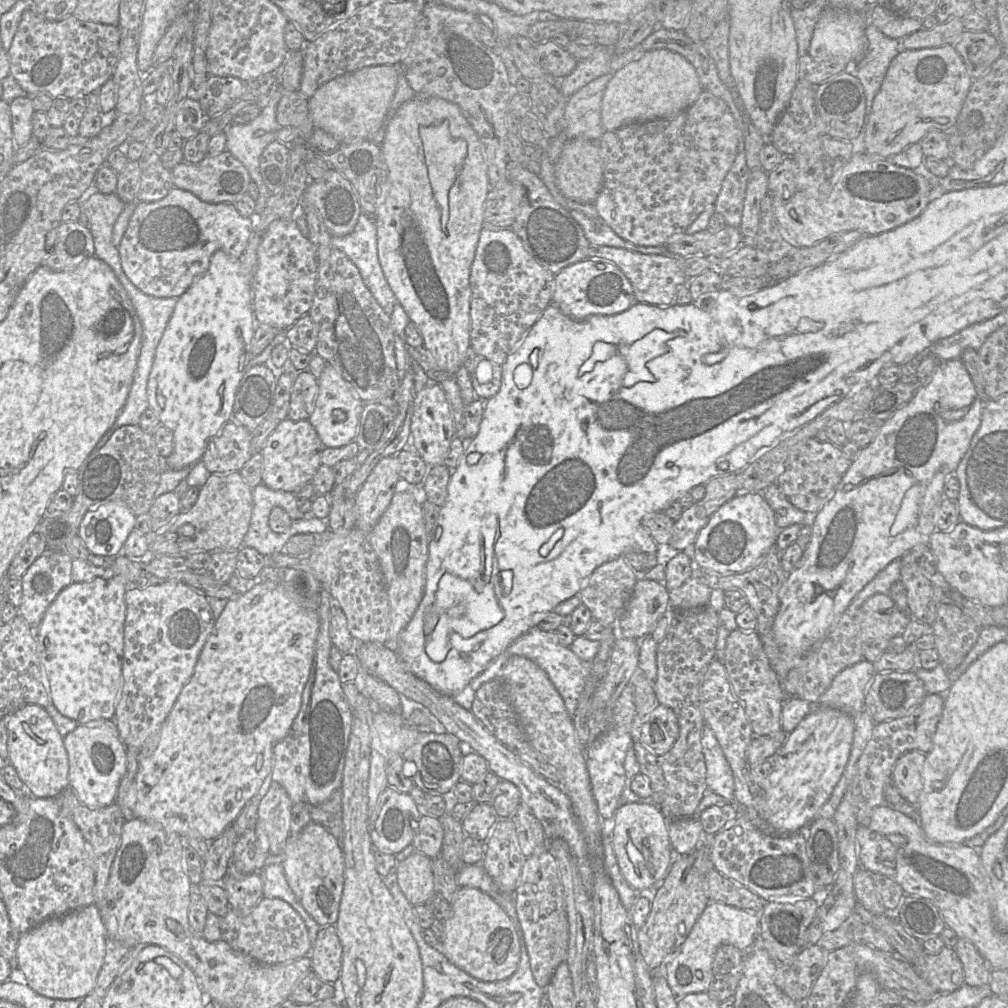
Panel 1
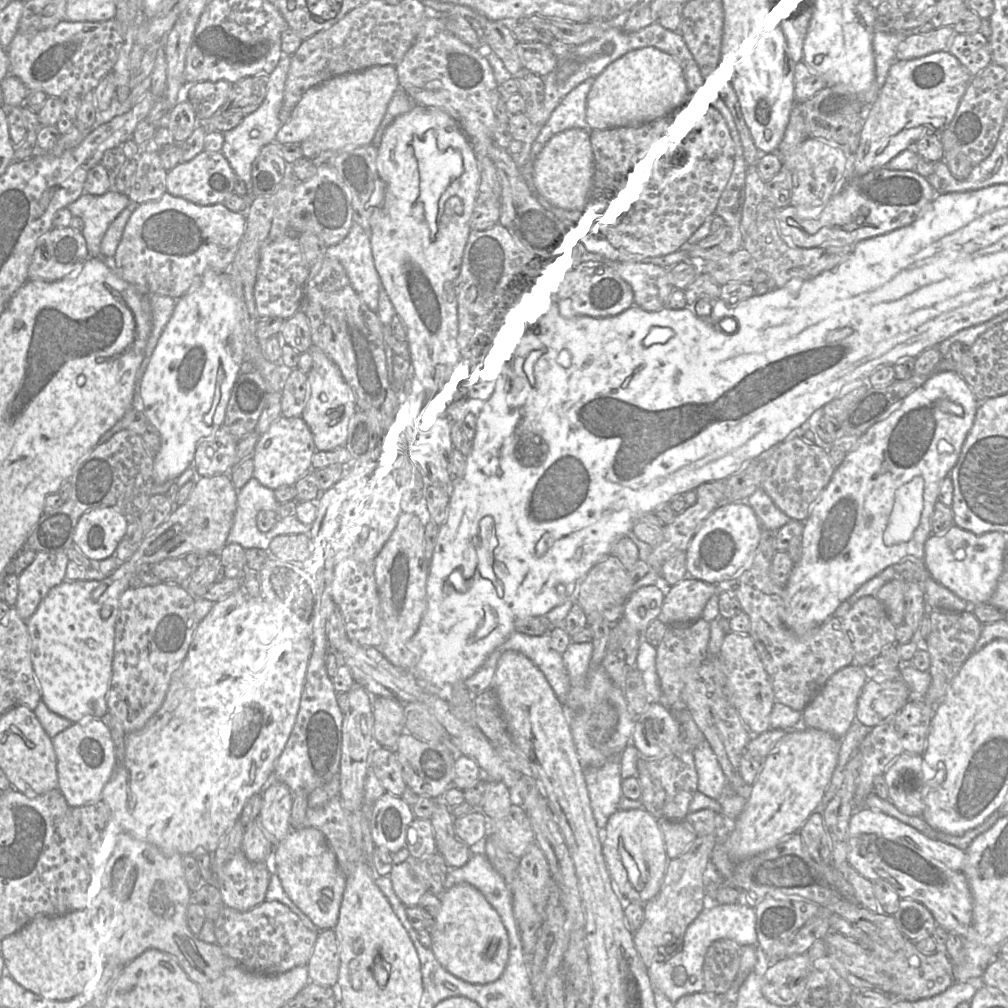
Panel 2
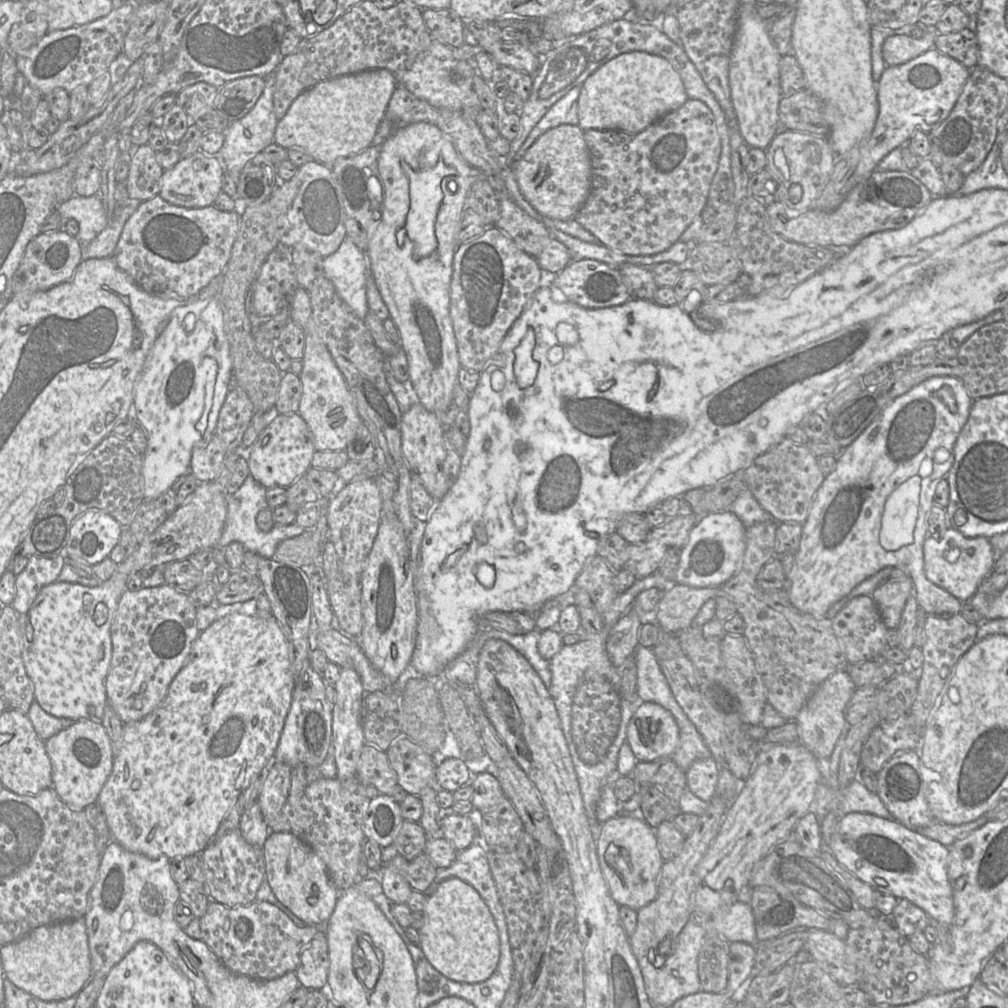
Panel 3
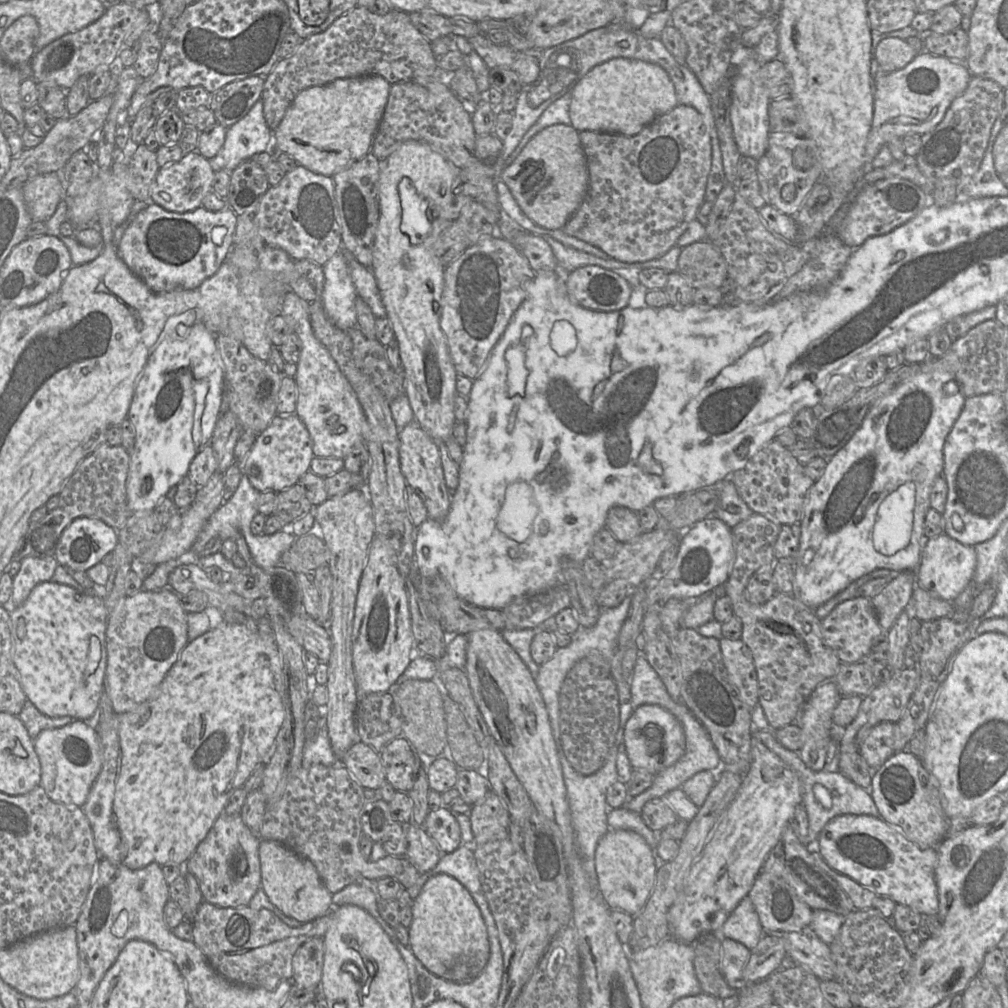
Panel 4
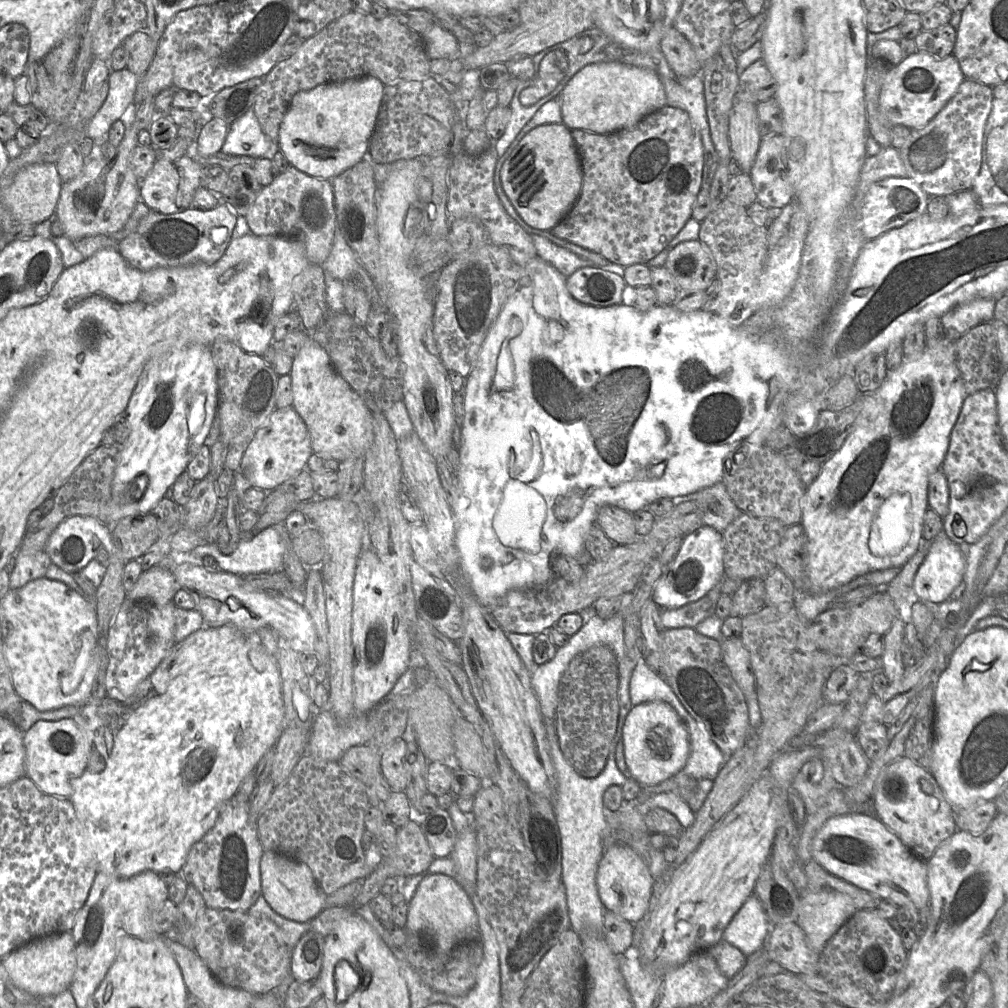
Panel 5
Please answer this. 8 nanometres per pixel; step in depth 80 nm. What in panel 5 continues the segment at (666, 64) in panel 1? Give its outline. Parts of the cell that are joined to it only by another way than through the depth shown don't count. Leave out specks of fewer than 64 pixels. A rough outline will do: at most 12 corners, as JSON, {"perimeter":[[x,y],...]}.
{"perimeter":[[583,67],[558,99],[567,128],[632,129],[667,105],[653,70]]}

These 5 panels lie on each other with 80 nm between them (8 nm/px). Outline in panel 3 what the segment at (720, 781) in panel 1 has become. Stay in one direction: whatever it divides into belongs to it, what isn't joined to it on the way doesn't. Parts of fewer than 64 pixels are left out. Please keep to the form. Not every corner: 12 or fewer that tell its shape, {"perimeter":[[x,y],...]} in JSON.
{"perimeter":[[695,760],[686,771],[687,788],[706,802],[715,796],[719,765]]}

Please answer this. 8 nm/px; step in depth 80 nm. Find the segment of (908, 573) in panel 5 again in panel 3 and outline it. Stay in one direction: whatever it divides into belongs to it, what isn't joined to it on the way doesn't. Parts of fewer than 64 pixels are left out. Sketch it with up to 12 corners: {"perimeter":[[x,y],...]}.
{"perimeter":[[909,576],[884,581],[871,597],[887,629],[898,627],[912,594]]}

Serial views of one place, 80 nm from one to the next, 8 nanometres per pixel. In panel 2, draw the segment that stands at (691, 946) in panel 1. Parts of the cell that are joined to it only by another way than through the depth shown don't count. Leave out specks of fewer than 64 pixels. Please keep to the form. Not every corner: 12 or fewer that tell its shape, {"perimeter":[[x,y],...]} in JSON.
{"perimeter":[[717,903],[688,926],[680,951],[643,961],[653,988],[673,1003],[704,991],[706,952],[716,940],[757,945],[756,913]]}

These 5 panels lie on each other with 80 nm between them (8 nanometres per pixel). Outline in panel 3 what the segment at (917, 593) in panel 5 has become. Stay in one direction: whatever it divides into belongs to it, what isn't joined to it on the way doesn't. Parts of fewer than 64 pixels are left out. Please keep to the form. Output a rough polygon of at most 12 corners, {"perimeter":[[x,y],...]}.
{"perimeter":[[928,535],[927,579],[963,603],[996,561],[989,539]]}

